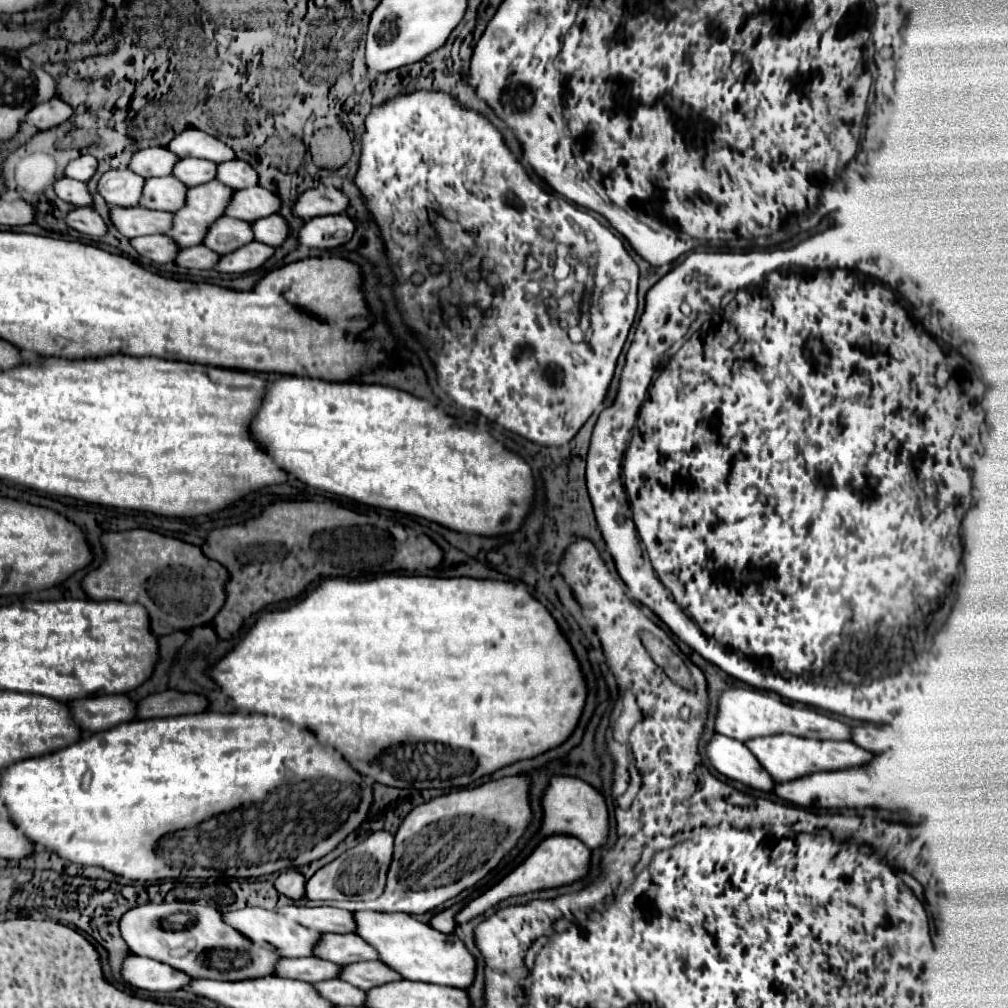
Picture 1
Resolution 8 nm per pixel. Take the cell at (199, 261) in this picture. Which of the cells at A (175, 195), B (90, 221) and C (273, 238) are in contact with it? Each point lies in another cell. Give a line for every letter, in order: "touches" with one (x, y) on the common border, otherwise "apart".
A: apart
B: apart
C: apart

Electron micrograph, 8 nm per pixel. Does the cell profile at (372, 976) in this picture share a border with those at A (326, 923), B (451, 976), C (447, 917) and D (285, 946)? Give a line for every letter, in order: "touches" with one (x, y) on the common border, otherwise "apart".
A: apart
B: touches (390, 967)
C: apart
D: apart

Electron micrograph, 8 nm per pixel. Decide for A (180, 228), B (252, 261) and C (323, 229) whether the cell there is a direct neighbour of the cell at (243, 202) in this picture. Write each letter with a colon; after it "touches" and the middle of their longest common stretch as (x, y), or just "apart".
A: touches (227, 202)
B: apart
C: apart

